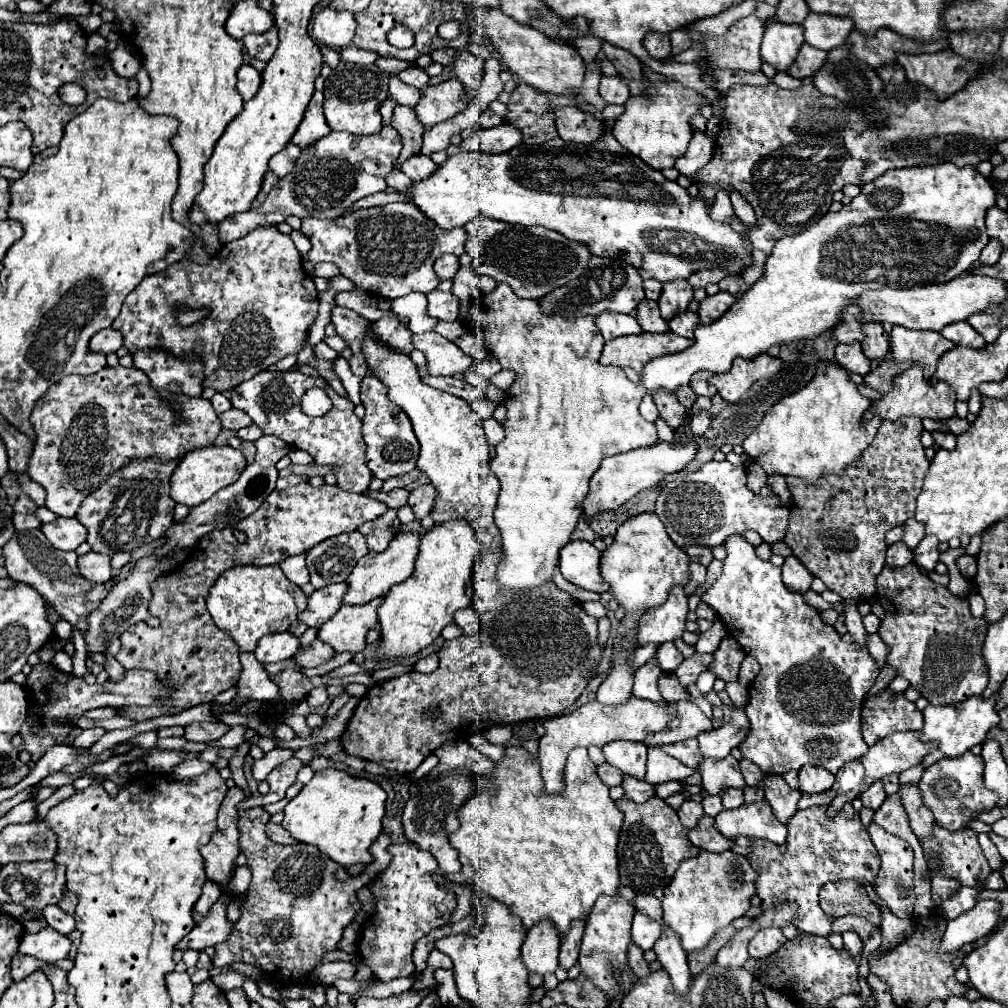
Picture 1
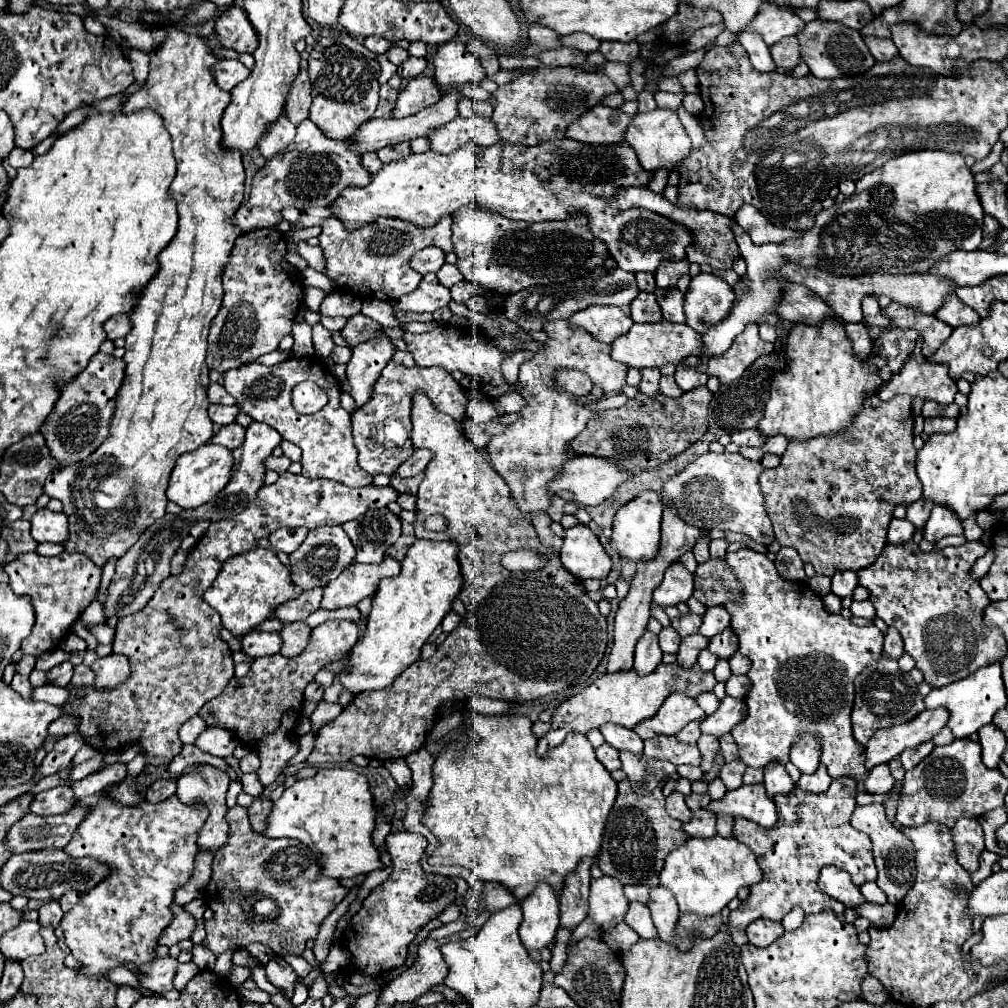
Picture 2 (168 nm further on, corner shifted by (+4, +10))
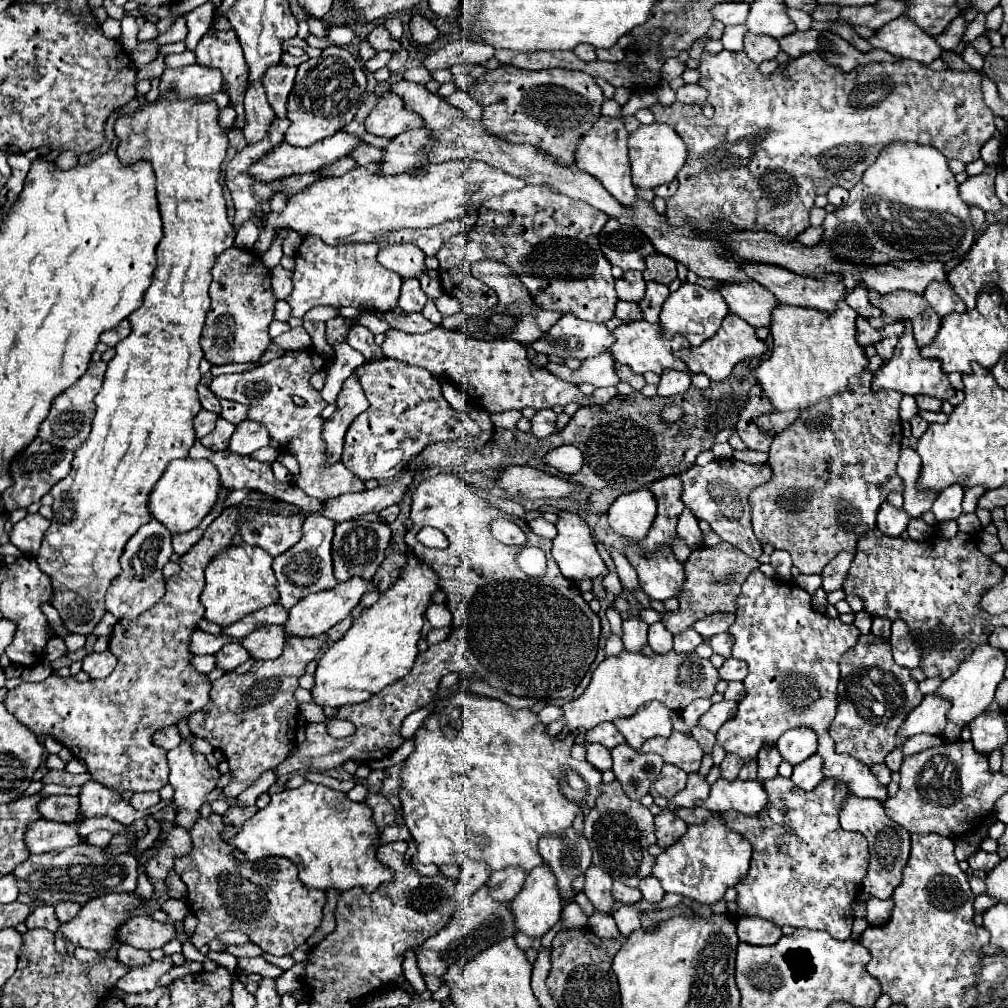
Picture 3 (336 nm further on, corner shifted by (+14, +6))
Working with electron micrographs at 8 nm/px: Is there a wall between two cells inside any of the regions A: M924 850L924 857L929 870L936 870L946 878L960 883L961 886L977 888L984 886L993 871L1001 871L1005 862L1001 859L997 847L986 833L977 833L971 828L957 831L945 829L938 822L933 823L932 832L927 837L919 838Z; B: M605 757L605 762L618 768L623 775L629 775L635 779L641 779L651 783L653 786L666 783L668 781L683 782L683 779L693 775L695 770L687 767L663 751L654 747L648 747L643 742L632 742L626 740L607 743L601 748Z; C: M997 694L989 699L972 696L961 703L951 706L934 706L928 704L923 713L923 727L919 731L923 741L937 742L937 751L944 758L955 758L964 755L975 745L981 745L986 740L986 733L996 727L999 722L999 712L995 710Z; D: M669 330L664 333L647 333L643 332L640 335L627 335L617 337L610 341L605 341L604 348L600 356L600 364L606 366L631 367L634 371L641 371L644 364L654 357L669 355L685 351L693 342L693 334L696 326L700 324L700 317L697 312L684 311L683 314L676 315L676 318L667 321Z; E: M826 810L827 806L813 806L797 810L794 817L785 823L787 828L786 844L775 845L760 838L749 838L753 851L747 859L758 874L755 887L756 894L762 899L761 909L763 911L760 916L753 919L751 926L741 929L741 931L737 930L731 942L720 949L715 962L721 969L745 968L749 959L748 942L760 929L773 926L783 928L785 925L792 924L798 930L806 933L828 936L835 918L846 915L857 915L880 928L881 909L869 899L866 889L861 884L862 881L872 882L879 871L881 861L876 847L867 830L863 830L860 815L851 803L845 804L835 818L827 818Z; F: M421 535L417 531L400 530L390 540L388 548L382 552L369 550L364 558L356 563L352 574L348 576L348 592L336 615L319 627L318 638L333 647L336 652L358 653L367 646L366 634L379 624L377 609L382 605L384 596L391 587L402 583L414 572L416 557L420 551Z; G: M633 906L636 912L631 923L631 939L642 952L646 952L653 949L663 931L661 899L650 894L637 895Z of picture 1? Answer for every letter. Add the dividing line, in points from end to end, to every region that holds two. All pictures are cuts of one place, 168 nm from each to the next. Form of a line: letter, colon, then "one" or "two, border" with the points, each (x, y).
A: two, border (977, 833), (976, 837), (979, 847), (993, 870)
B: two, border (648, 747), (644, 771), (645, 779)
C: one
D: two, border (669, 330), (671, 329), (677, 334), (692, 340)
E: two, border (860, 883), (855, 879), (828, 881), (819, 890), (819, 906), (834, 918)
F: two, border (383, 597), (372, 598), (367, 602), (359, 604), (343, 604)
G: two, border (636, 910), (648, 915), (660, 920)

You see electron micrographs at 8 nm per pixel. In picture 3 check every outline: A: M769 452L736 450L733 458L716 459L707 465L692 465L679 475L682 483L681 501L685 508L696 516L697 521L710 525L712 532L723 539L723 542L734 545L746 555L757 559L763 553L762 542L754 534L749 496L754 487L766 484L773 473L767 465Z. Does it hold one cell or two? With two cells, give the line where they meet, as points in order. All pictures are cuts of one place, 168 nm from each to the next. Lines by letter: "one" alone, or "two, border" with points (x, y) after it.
A: two, border (732, 458), (749, 463), (766, 464)

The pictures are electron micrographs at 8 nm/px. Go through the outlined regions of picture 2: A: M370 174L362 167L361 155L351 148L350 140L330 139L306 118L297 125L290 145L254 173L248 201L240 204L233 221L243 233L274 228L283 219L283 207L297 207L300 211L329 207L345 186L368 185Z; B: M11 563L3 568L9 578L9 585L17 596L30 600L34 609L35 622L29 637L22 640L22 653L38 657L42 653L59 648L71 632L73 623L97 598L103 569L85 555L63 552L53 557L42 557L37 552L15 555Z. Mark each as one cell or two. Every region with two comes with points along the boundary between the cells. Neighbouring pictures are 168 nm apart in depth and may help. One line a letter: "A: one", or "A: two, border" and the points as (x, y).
A: one
B: one

